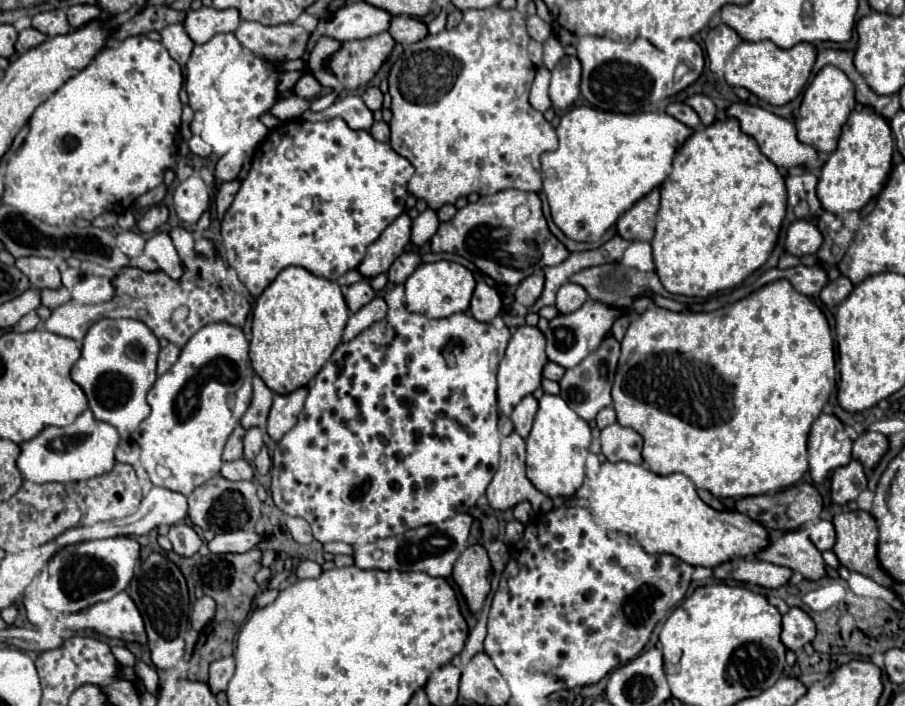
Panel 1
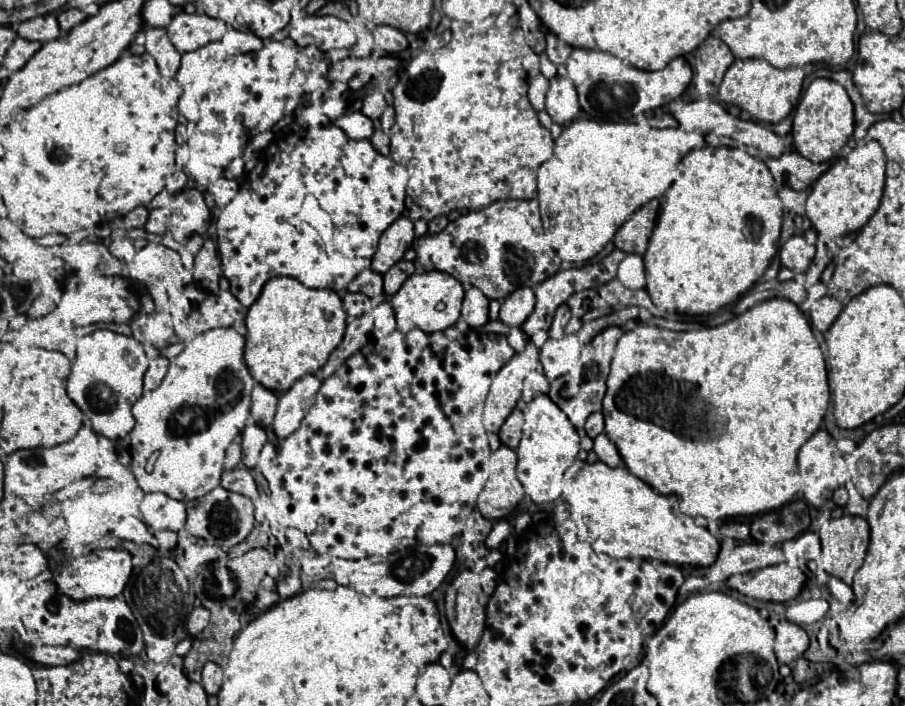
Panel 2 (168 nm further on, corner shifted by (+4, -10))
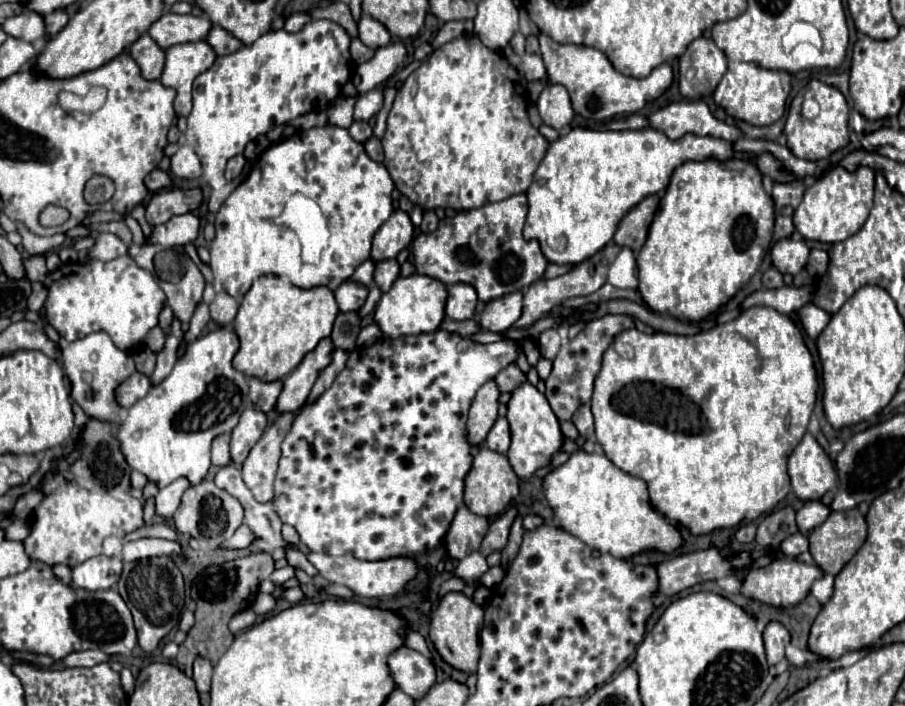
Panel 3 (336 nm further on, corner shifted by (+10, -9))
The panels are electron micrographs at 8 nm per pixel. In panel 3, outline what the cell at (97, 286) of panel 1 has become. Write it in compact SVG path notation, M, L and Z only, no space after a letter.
M125 254L111 262L73 262L63 264L45 278L47 300L43 304L47 322L67 342L85 338L91 332L107 332L117 348L129 352L143 346L145 336L157 326L159 314L165 308L165 292L153 280L149 270L143 270Z

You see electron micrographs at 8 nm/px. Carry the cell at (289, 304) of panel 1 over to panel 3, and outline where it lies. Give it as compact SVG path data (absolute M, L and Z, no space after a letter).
M273 274L261 276L243 296L233 322L241 342L239 352L233 358L233 368L265 382L285 378L321 338L331 336L337 314L339 308L329 288L317 286L303 290Z

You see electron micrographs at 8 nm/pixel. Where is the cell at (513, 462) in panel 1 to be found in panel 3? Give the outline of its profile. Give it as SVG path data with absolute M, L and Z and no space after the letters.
M481 448L479 454L473 458L473 468L465 476L465 492L463 502L465 506L479 516L497 516L505 510L505 506L519 494L519 478L513 472L507 456L493 452L489 448Z

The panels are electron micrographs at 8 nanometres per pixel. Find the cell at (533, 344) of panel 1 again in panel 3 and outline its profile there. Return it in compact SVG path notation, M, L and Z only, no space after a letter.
M489 380L479 388L469 408L467 440L471 446L481 446L485 442L491 426L497 420L497 408L499 408L499 388L495 380Z

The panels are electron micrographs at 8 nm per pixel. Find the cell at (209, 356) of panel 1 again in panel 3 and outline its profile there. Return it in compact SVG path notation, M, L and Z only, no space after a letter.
M219 328L207 332L189 344L185 356L177 360L173 372L157 386L149 390L145 398L133 404L127 412L127 418L119 424L117 438L121 442L121 450L133 470L143 472L149 480L157 482L159 488L171 484L179 476L187 476L191 484L199 484L211 466L211 442L217 434L231 432L237 426L241 412L251 404L249 400L249 384L245 374L237 372L231 366L235 352L239 350L239 338L233 330Z

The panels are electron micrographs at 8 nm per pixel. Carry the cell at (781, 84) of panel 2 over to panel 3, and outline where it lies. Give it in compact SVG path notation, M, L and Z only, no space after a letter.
M731 62L723 80L719 82L719 86L713 94L713 100L729 116L733 116L737 120L743 120L751 126L769 126L783 116L789 90L791 90L791 82L789 82L787 72L763 70L763 68L759 68L755 64L747 64L747 62Z

